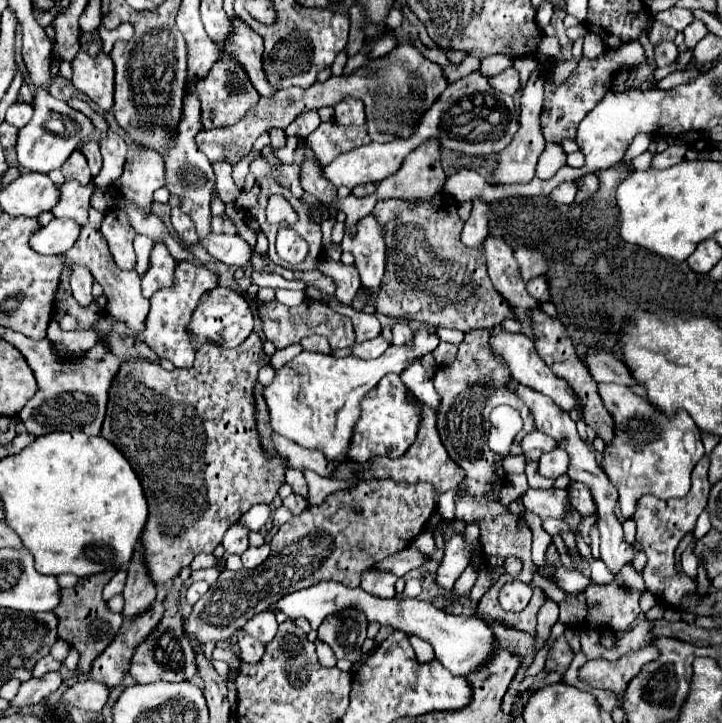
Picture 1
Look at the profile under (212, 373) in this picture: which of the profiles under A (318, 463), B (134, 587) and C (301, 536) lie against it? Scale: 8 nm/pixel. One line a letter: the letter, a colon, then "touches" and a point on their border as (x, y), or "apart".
A: touches (283, 457)
B: touches (146, 567)
C: apart

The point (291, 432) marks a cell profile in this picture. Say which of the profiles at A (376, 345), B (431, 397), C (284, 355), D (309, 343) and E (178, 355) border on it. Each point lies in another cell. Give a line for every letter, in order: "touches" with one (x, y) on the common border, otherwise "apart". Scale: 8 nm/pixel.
A: touches (370, 358)
B: touches (409, 364)
C: touches (290, 361)
D: touches (317, 351)
E: apart

